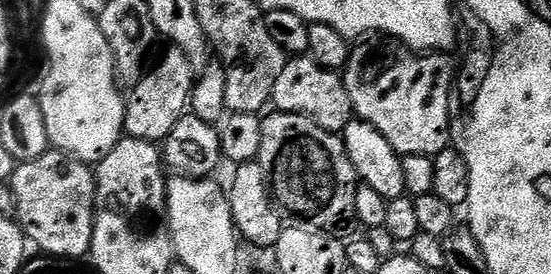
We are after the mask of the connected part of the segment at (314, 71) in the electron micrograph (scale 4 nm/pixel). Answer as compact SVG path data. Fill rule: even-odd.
M292 56L285 61L282 72L274 83L271 105L281 114L301 114L306 116L310 120L314 120L314 124L318 124L318 128L328 130L331 134L340 134L354 120L352 101L346 92L343 77L335 70L322 68L310 56Z

